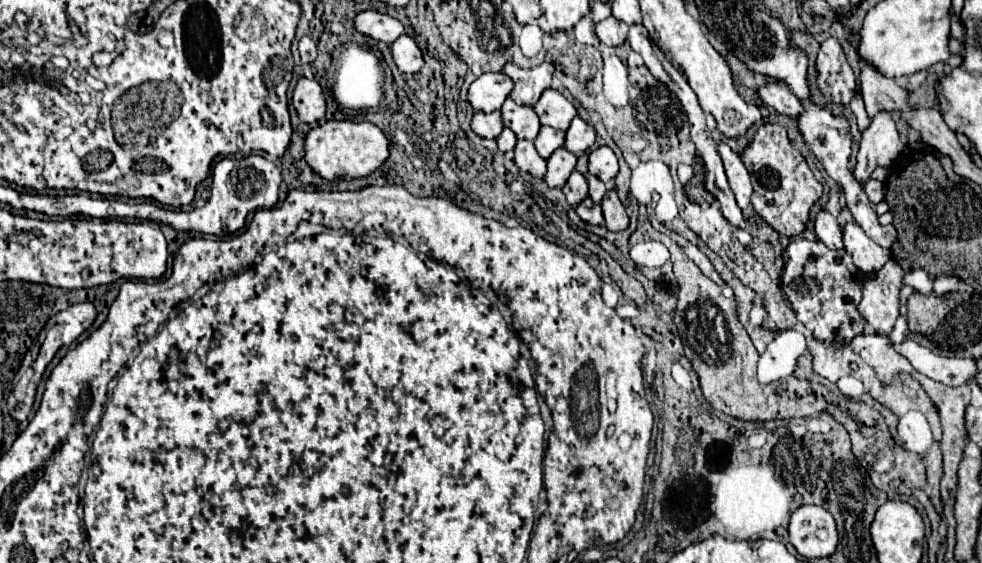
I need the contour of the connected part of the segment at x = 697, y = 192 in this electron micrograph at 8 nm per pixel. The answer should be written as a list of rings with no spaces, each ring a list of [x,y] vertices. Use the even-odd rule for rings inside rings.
[[[696,155],[694,161],[692,161],[692,169],[694,169],[694,177],[690,179],[690,183],[686,185],[686,195],[690,201],[694,203],[712,203],[714,201],[714,195],[706,191],[704,187],[704,161]]]

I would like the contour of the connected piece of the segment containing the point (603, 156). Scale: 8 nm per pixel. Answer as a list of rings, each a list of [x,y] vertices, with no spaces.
[[[606,145],[594,149],[588,159],[588,171],[590,171],[590,175],[602,179],[604,183],[612,181],[618,173],[618,159],[616,159],[614,151]]]

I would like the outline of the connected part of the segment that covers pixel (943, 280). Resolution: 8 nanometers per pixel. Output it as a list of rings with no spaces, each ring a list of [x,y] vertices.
[[[936,275],[936,279],[934,279],[934,293],[938,293],[938,295],[950,293],[950,291],[954,291],[958,287],[958,283],[960,283],[960,279],[956,279],[956,277]]]

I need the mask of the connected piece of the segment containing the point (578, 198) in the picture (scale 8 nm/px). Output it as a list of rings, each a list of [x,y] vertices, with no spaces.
[[[572,171],[570,179],[564,183],[562,191],[564,191],[564,195],[566,195],[566,201],[568,201],[572,207],[576,207],[576,205],[580,205],[580,203],[588,197],[588,181],[586,181],[586,177],[584,177],[582,173]]]

